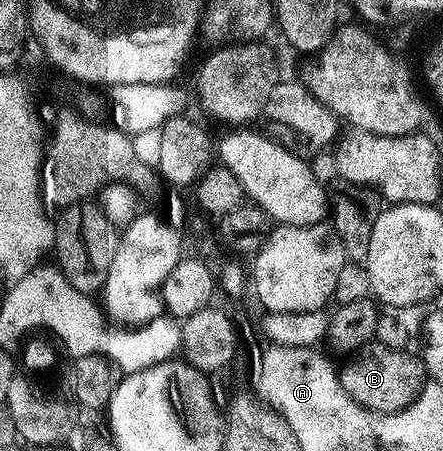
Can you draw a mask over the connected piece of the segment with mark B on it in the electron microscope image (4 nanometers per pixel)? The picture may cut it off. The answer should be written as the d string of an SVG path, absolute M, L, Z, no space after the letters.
M369 345L356 356L354 363L349 363L340 372L341 384L347 394L356 403L369 411L377 411L381 415L396 415L405 407L410 407L422 387L427 382L425 364L412 350L391 349L380 345Z

